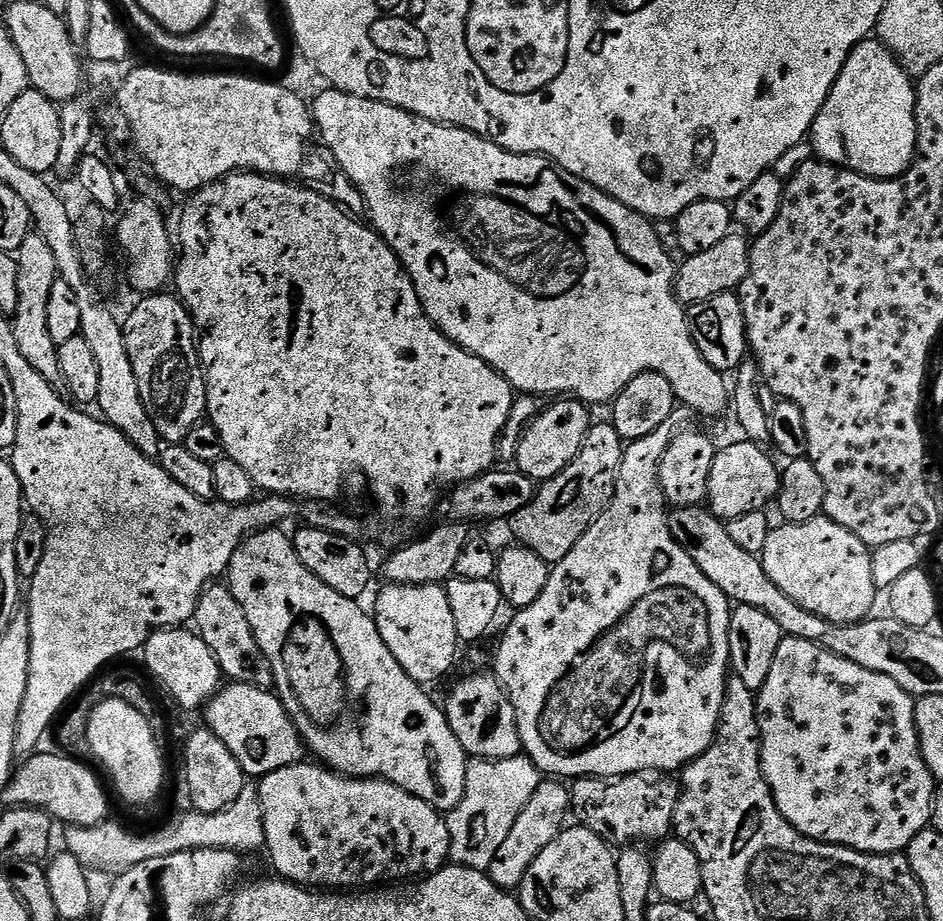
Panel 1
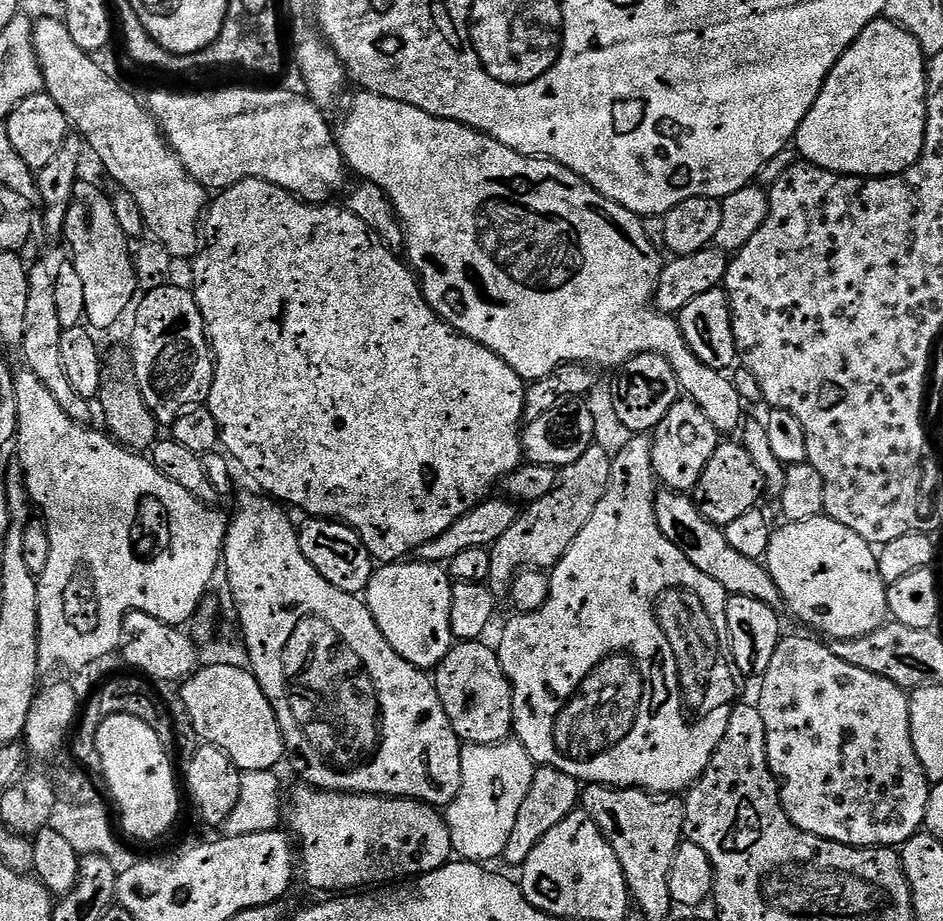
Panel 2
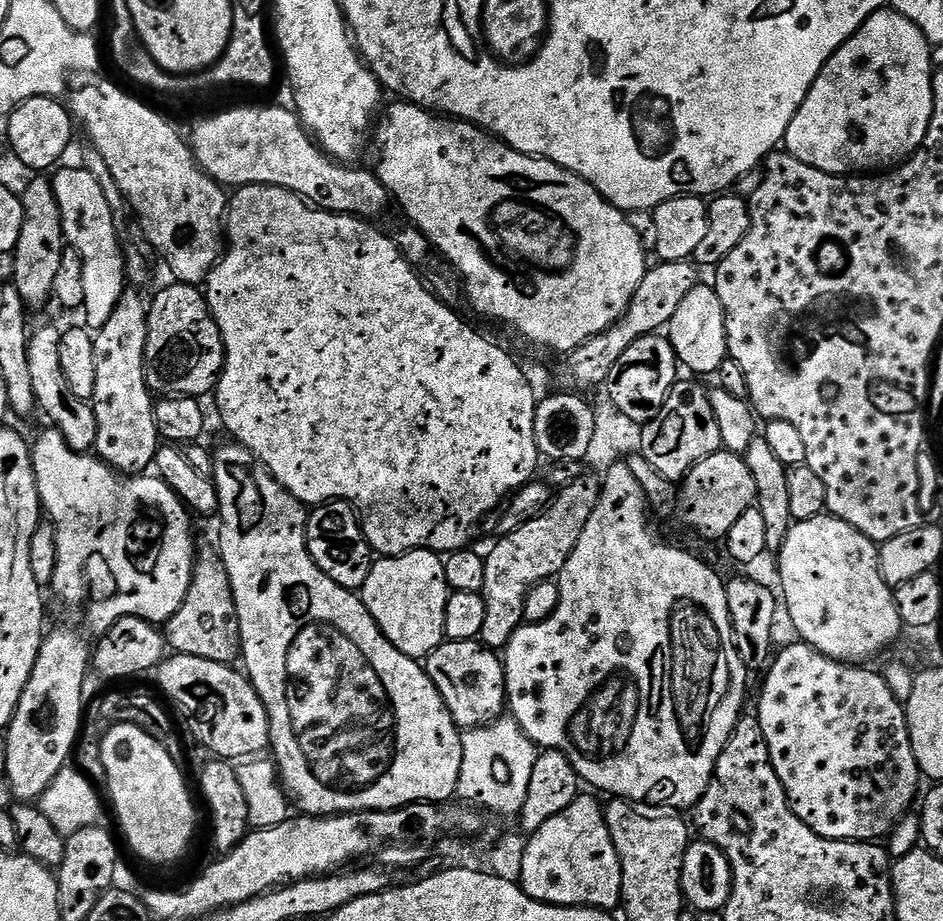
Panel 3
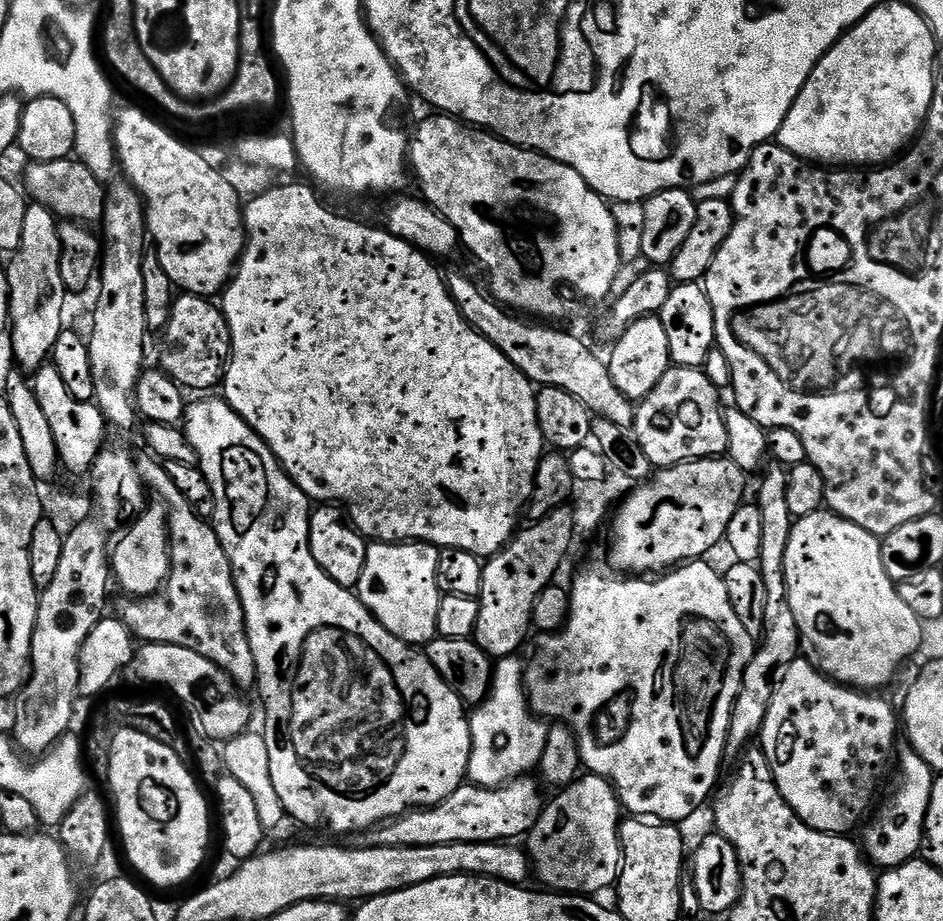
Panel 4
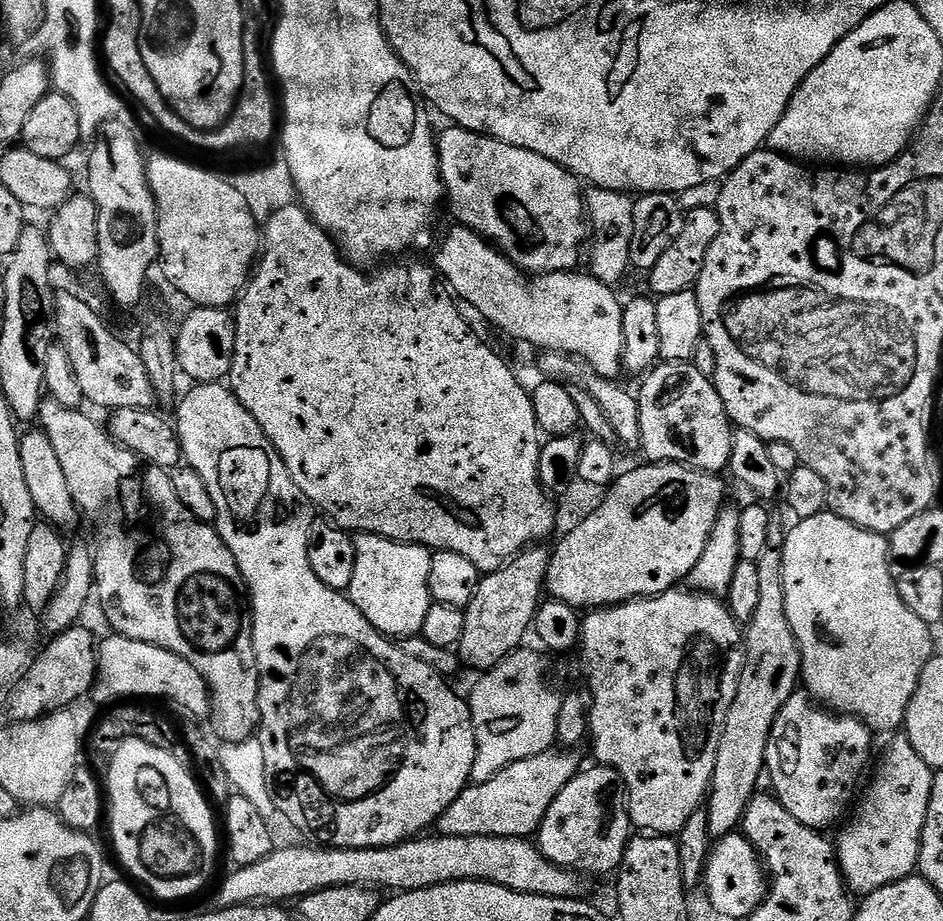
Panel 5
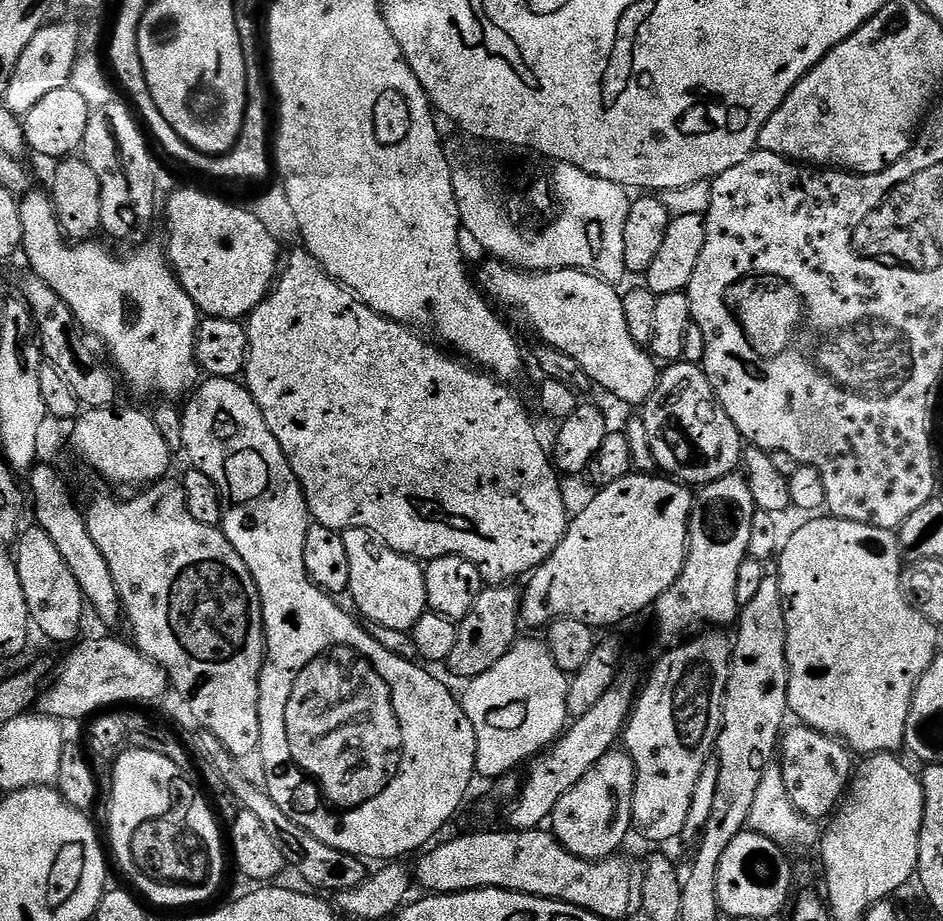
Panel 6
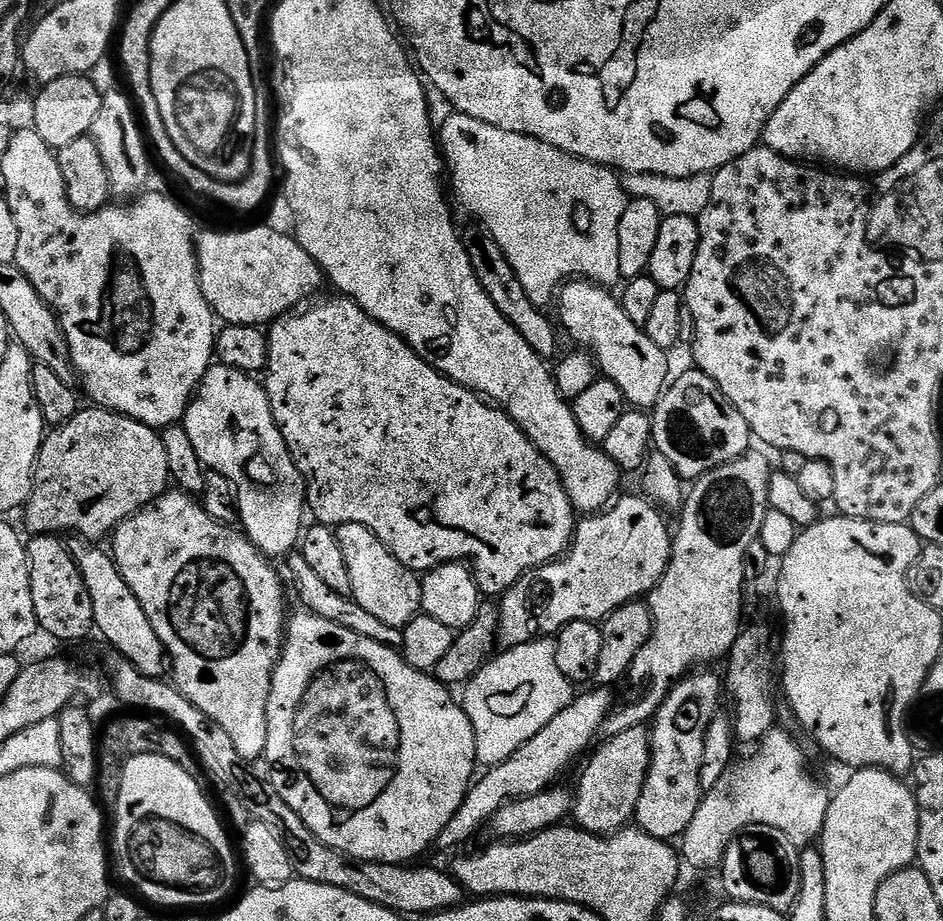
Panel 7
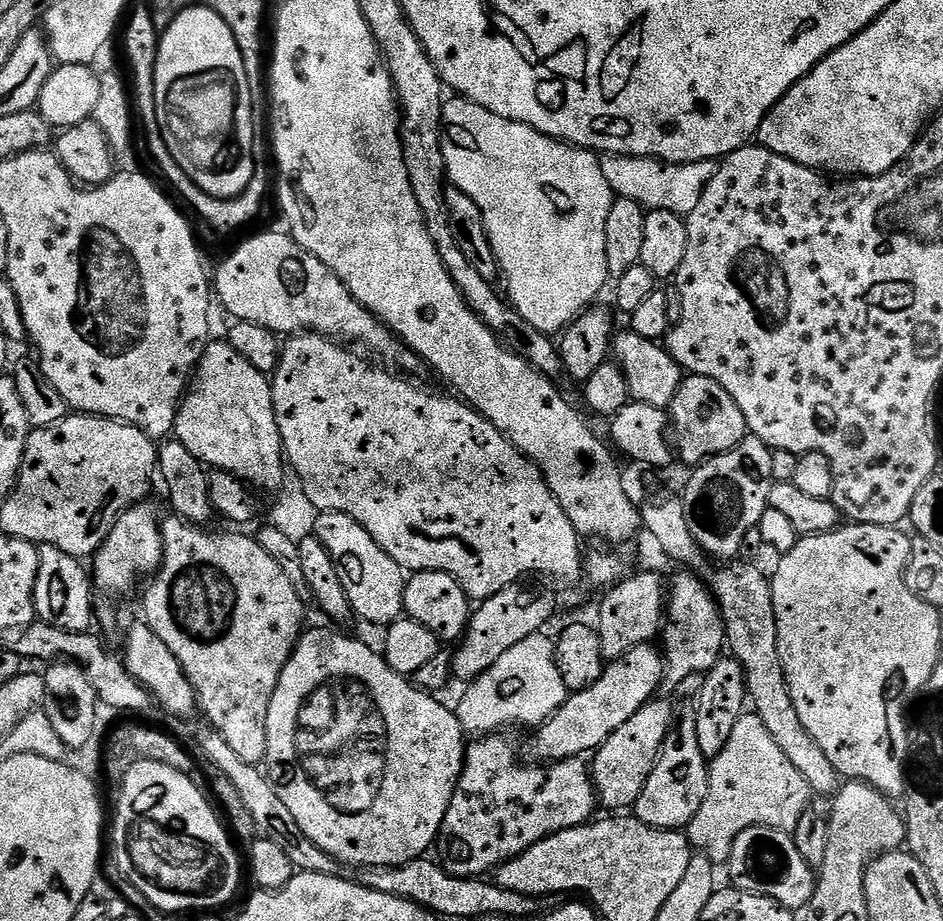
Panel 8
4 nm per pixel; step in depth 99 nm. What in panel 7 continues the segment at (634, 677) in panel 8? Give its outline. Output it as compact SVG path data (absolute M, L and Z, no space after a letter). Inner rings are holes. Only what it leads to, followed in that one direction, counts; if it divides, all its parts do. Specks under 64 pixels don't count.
M596 686L593 689L593 692L584 692L581 696L579 693L566 706L566 710L554 714L554 718L550 718L550 722L546 722L546 726L542 726L542 730L538 730L538 734L534 734L530 742L522 742L522 746L518 746L518 750L514 750L514 754L510 754L506 762L491 765L485 771L488 773L484 777L481 775L473 783L464 796L462 806L458 806L454 818L450 818L442 834L438 834L435 843L437 849L466 843L483 824L485 827L491 821L499 808L506 806L511 800L547 792L584 751L587 753L593 747L592 739L601 735L604 719L614 707L614 699L612 700L608 693L611 691L607 687Z

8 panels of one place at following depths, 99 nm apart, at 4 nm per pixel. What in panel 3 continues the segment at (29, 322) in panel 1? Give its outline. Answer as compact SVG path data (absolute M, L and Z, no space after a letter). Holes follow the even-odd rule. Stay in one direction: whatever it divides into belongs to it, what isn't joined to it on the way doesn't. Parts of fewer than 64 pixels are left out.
M44 324L28 337L30 354L30 378L34 381L34 394L37 405L49 416L51 427L57 428L66 438L66 442L76 452L87 453L96 446L96 419L91 403L77 398L70 386L66 386L66 374L62 374L60 360L61 329L52 324Z

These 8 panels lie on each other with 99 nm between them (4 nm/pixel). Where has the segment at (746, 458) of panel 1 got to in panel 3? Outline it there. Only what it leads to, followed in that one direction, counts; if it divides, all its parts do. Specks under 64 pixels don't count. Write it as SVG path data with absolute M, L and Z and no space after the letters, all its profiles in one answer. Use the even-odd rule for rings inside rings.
M727 450L715 452L688 471L678 500L681 505L684 503L686 527L693 528L704 540L723 541L730 526L734 526L734 522L738 522L738 518L742 518L742 514L755 505L754 474L750 474L750 466L746 466L741 453Z

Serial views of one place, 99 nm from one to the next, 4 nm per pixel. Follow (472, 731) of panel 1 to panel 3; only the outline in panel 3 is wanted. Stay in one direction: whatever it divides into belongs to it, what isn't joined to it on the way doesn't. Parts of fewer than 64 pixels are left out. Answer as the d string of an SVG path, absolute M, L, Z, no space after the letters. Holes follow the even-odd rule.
M445 639L427 656L426 671L438 694L442 694L457 728L481 728L505 715L508 691L504 685L504 661L479 639Z

